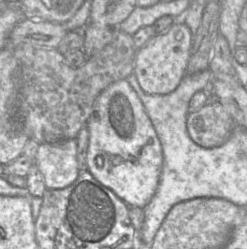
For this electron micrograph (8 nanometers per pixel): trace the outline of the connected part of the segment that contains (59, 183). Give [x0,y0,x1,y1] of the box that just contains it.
[34,140,77,189]

